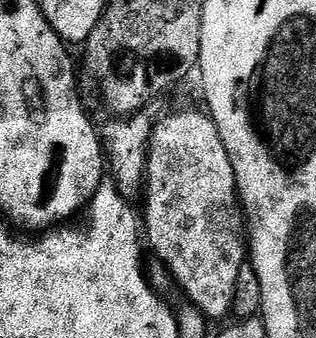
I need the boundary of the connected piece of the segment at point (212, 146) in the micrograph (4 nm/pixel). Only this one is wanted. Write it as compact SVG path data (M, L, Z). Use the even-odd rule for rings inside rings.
M207 110L176 111L157 122L148 140L146 186L142 227L144 237L159 261L165 265L181 291L198 313L209 320L226 316L234 301L234 291L242 263L246 261L246 241L243 237L244 215L240 208L236 178L226 147L221 141L216 122Z

